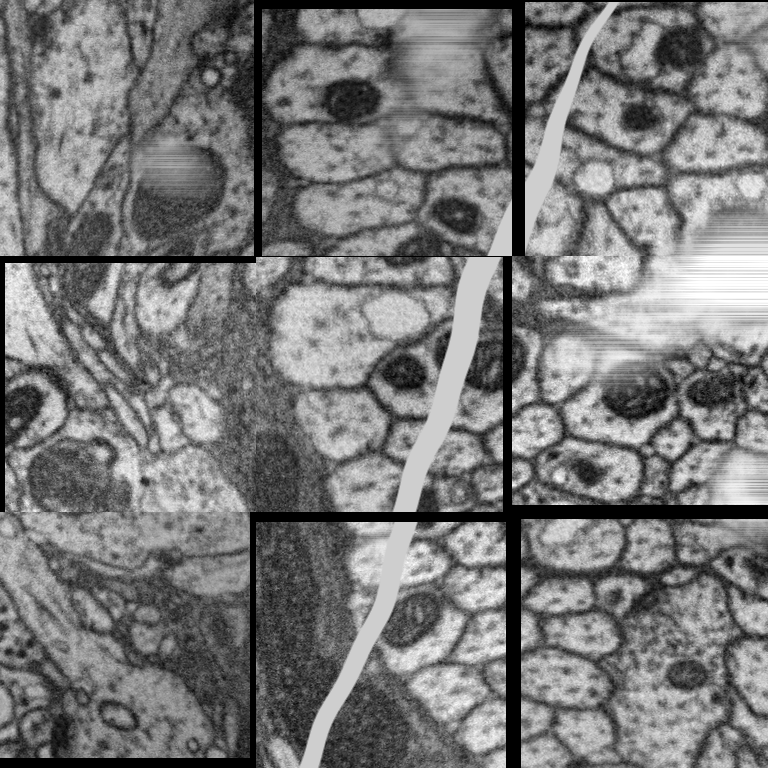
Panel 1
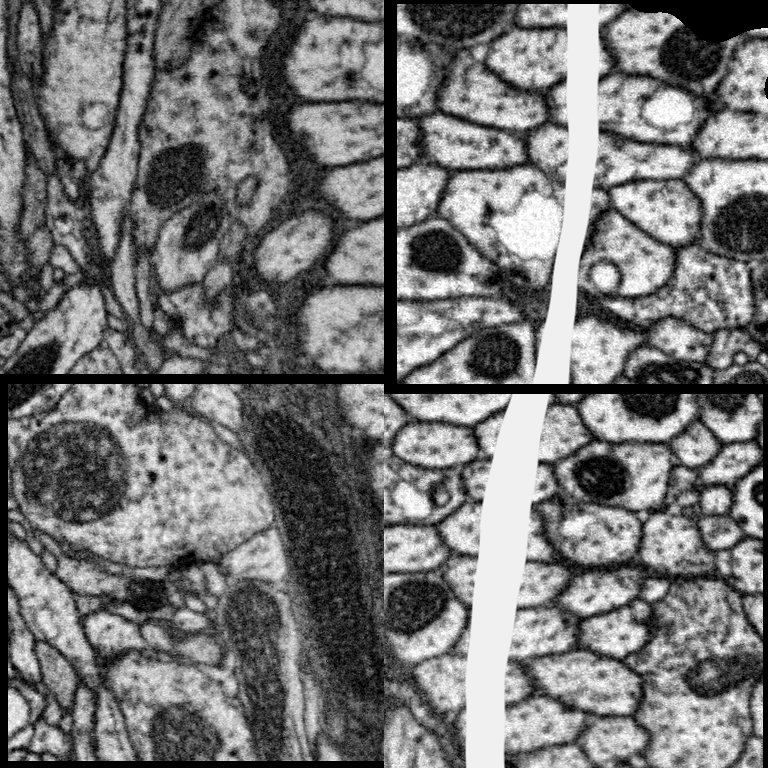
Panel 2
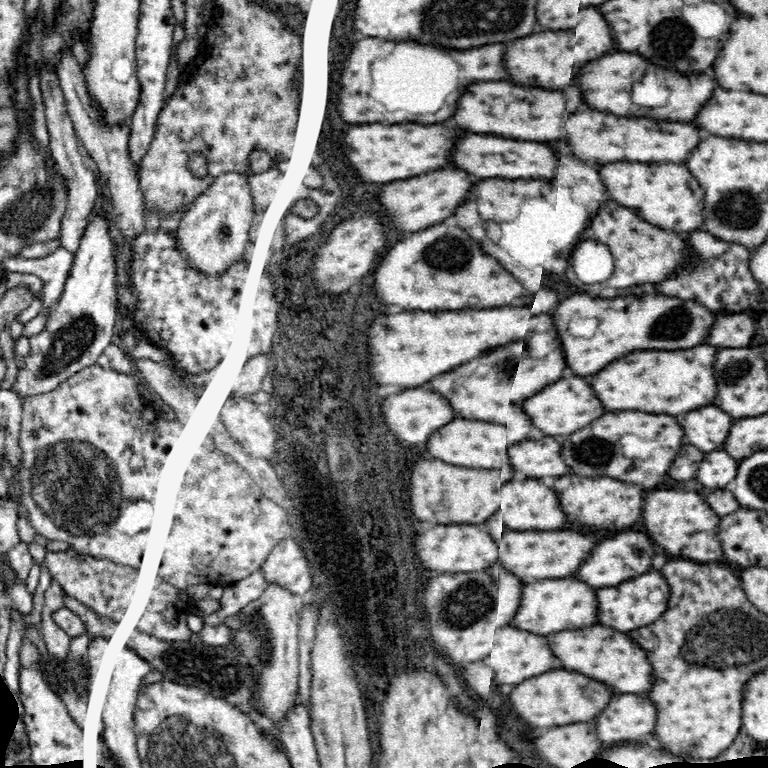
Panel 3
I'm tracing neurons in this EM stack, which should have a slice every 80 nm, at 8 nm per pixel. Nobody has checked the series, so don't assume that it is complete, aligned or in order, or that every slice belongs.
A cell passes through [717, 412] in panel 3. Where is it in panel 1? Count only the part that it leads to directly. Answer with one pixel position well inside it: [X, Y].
[671, 443]

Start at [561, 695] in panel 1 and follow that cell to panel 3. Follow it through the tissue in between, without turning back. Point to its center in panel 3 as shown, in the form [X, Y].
[604, 654]

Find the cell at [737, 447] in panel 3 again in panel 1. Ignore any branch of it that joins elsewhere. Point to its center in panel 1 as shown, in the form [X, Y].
[695, 468]

